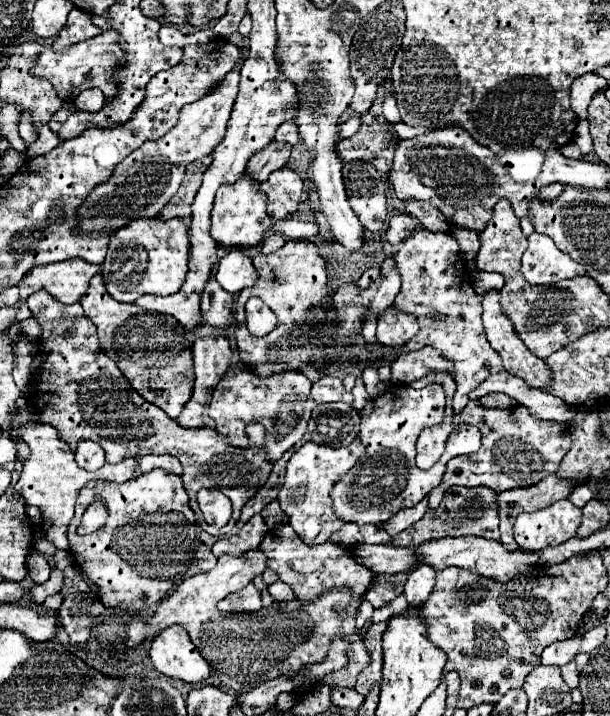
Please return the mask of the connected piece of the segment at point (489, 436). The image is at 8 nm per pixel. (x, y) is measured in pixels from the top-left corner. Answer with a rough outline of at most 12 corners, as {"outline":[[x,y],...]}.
{"outline":[[470,401],[459,422],[479,428],[475,454],[453,458],[429,494],[449,486],[495,492],[557,472],[571,446],[567,424],[525,406]]}

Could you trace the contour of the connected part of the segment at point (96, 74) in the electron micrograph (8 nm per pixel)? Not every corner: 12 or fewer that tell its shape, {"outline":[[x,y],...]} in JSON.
{"outline":[[107,30],[63,52],[45,48],[31,74],[73,102],[87,88],[119,92],[125,52]]}

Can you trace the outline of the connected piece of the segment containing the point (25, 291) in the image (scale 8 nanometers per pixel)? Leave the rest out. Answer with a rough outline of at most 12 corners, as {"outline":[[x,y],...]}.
{"outline":[[79,258],[37,266],[21,280],[21,298],[45,288],[73,304],[101,274]]}

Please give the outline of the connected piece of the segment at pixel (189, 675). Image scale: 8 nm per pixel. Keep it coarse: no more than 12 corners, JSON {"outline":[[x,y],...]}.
{"outline":[[181,624],[155,636],[161,674],[201,682],[211,674]]}

